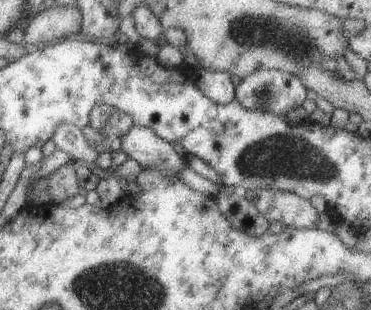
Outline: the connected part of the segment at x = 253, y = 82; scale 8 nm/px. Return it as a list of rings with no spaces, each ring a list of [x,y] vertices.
[[[258,70],[236,86],[236,100],[250,110],[288,114],[306,100],[300,80],[280,70]]]

